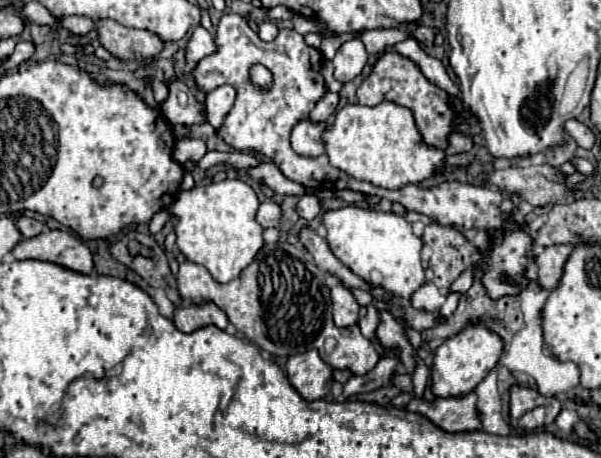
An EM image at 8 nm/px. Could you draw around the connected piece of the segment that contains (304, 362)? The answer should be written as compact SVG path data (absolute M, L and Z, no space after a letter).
M308 350L290 356L286 362L286 376L290 384L306 400L322 400L330 392L330 366L318 356L318 350Z

